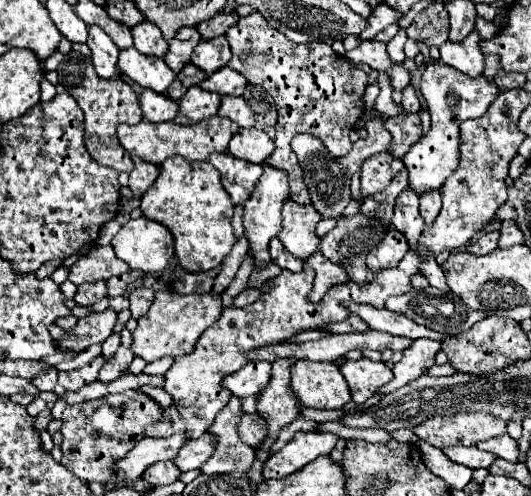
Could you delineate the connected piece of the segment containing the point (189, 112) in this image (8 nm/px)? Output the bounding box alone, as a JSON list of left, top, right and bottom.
[174,85,222,125]

